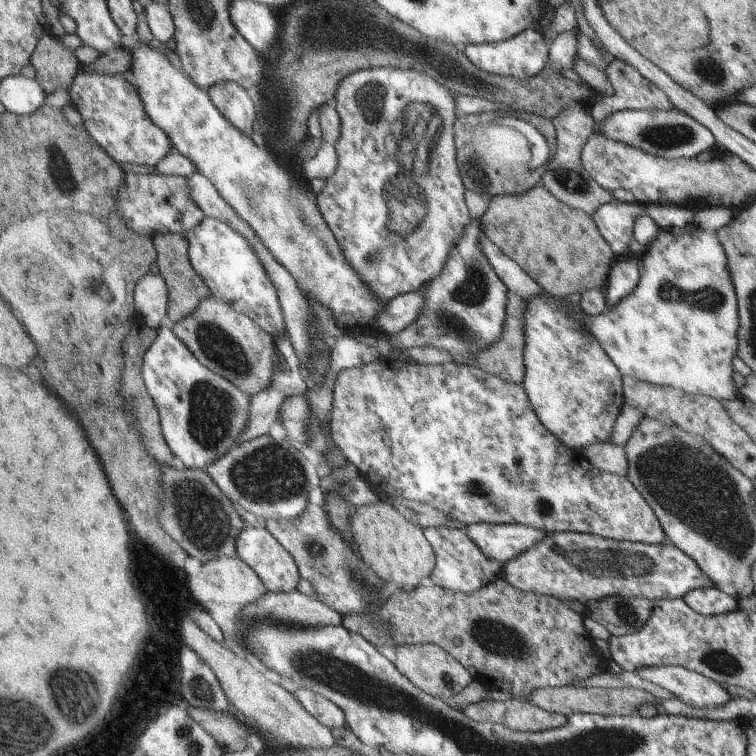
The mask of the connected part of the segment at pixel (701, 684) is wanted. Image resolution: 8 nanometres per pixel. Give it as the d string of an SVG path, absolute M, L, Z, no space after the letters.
M654 666L652 668L638 668L635 672L643 678L661 686L664 690L668 690L674 694L674 698L680 700L680 702L686 702L694 708L714 708L714 706L724 706L728 700L736 698L731 696L727 689L714 682L710 678L699 674L698 672L683 668L682 666Z

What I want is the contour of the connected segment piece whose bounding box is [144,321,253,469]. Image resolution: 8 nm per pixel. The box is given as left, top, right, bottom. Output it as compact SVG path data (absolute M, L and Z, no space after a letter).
M165 321L144 364L150 393L160 408L164 437L187 468L208 468L229 454L252 418L252 396L240 386L207 368Z

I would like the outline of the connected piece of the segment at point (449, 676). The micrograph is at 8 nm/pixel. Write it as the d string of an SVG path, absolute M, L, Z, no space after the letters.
M434 643L399 645L394 650L396 657L392 661L403 676L431 696L446 700L462 692L474 680L474 676L458 659Z

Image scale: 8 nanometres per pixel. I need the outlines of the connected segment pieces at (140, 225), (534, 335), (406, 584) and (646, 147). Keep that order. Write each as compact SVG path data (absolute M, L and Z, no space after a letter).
M128 172L118 192L118 212L132 232L152 240L168 232L187 235L207 218L203 208L190 194L188 177L164 174Z
M544 292L544 296L538 296L538 298L524 298L524 304L526 304L526 310L524 310L524 322L522 324L524 324L524 342L526 344L524 344L525 378L522 386L527 392L527 397L530 399L531 405L534 407L540 422L543 422L543 426L556 438L562 440L566 446L581 451L584 448L588 448L588 446L609 441L615 429L615 422L619 419L620 410L623 410L624 407L623 380L619 374L619 368L608 358L607 351L590 336L590 330L584 328L584 312L580 304L575 305L568 297L558 298L556 294L550 294L550 292Z
M385 498L376 504L354 507L353 512L351 534L362 552L362 560L373 574L384 580L384 584L392 584L402 592L412 592L422 578L432 575L437 559L424 526L416 526L416 522L409 521Z
M620 110L616 114L610 114L602 124L598 124L596 132L622 144L640 148L642 152L648 152L652 156L662 156L668 160L695 158L718 146L708 128L680 110Z

